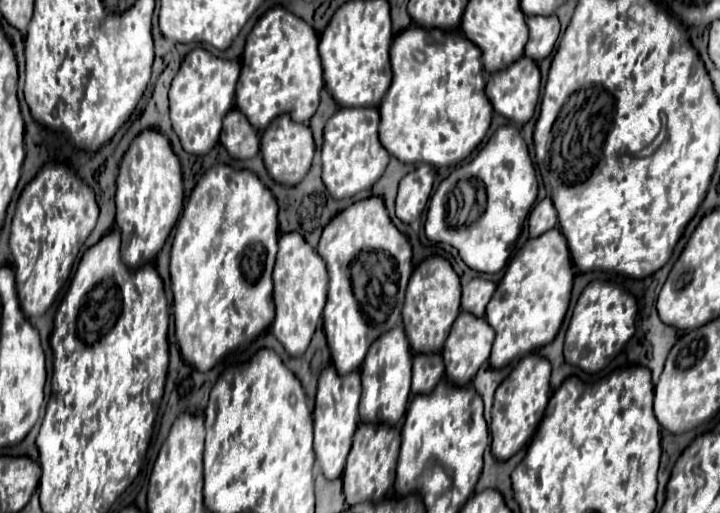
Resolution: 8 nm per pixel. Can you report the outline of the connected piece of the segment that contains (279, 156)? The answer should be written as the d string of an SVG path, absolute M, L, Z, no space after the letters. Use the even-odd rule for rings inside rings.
M278 116L262 132L262 148L260 148L260 152L262 152L262 158L264 158L264 166L266 166L268 174L274 178L274 182L294 186L294 184L302 182L306 172L310 170L310 164L312 164L312 158L314 158L312 132L310 132L310 128L306 124L292 122L290 116Z

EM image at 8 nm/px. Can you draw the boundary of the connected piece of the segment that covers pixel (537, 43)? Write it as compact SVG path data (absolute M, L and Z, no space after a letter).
M530 16L526 22L530 28L530 40L524 48L524 56L540 62L552 54L560 34L560 22L556 16Z

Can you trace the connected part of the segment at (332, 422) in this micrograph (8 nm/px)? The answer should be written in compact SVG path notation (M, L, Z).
M332 366L322 370L318 380L316 408L314 408L314 452L316 460L328 480L334 480L342 474L346 456L352 446L352 436L358 428L358 402L360 402L360 374L352 372L348 376L338 376Z

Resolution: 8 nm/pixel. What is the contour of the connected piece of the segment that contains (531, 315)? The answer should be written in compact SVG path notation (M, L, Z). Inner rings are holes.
M548 230L538 238L530 238L510 260L502 282L498 284L488 310L486 322L494 328L496 340L490 354L492 368L504 368L522 356L528 356L550 344L568 312L572 294L572 260L566 238L560 230Z

